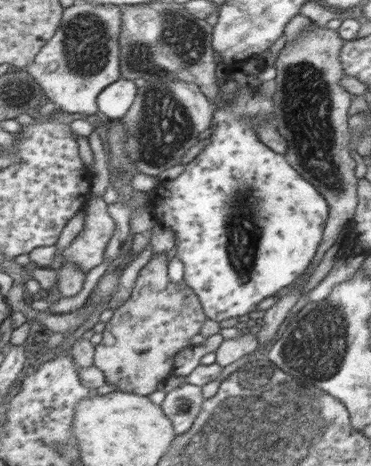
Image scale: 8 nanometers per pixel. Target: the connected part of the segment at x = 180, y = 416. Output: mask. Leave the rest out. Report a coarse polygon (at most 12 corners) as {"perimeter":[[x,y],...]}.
{"perimeter":[[183,384],[160,406],[177,436],[193,427],[204,400],[202,385]]}

